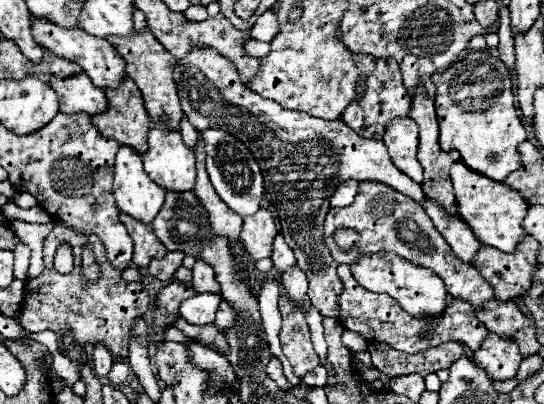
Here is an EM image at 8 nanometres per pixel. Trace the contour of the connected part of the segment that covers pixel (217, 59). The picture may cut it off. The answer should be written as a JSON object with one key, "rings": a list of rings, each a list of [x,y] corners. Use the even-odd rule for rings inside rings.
{"rings":[[[193,47],[185,55],[185,59],[177,61],[177,65],[175,65],[175,83],[177,83],[179,97],[181,97],[183,113],[195,129],[209,129],[211,127],[211,129],[229,131],[249,147],[249,151],[253,153],[253,157],[257,159],[257,163],[263,171],[265,197],[277,209],[277,217],[279,217],[279,223],[281,223],[283,237],[285,237],[287,245],[293,249],[293,253],[297,257],[297,265],[301,265],[303,273],[309,279],[309,293],[307,295],[309,295],[311,303],[319,309],[321,315],[339,317],[337,301],[341,297],[343,285],[341,285],[341,279],[337,277],[337,263],[333,261],[333,257],[331,257],[331,253],[325,245],[325,235],[323,235],[323,221],[325,221],[325,215],[329,211],[327,209],[329,207],[329,197],[333,195],[335,187],[341,181],[347,181],[347,179],[379,181],[379,183],[385,183],[385,185],[393,187],[395,191],[405,193],[413,201],[423,203],[425,195],[423,195],[421,185],[415,183],[415,181],[409,181],[409,177],[405,177],[393,165],[383,141],[365,139],[365,137],[357,135],[341,119],[335,119],[335,121],[315,119],[315,117],[309,117],[303,111],[289,111],[289,109],[283,109],[281,105],[277,105],[275,101],[261,99],[257,93],[253,93],[251,89],[247,89],[241,83],[235,65],[231,61],[227,61],[227,57],[221,57],[221,53],[217,53],[215,49]]]}

